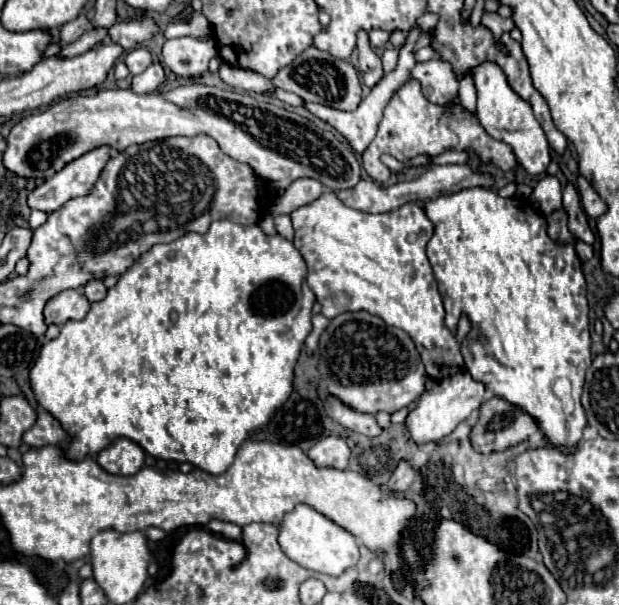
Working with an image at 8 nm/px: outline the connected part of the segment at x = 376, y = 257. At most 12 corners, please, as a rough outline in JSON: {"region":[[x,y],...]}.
{"region":[[325,190],[293,244],[321,314],[411,334],[431,378],[463,368],[417,202],[363,214]]}

